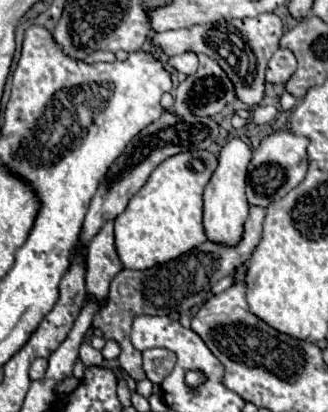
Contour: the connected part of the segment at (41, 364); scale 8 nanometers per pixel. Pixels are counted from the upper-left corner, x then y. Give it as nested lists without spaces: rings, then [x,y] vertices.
[[[35,359],[31,363],[31,369],[29,369],[29,377],[31,381],[39,381],[45,377],[45,371],[47,371],[47,361],[45,359]]]

